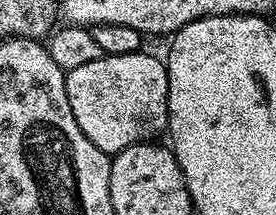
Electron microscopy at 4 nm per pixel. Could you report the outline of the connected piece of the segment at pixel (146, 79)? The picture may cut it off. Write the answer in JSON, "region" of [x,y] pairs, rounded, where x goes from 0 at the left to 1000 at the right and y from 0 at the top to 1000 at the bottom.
{"region":[[[511,233],[493,247],[370,256],[286,316],[243,330],[236,349],[225,428],[228,442],[239,437],[250,544],[283,581],[301,633],[333,651],[333,670],[348,670],[348,688],[373,698],[388,726],[420,721],[467,679],[558,651],[583,605],[591,619],[605,600],[601,302],[583,265],[565,270],[529,247],[533,237]]]}

